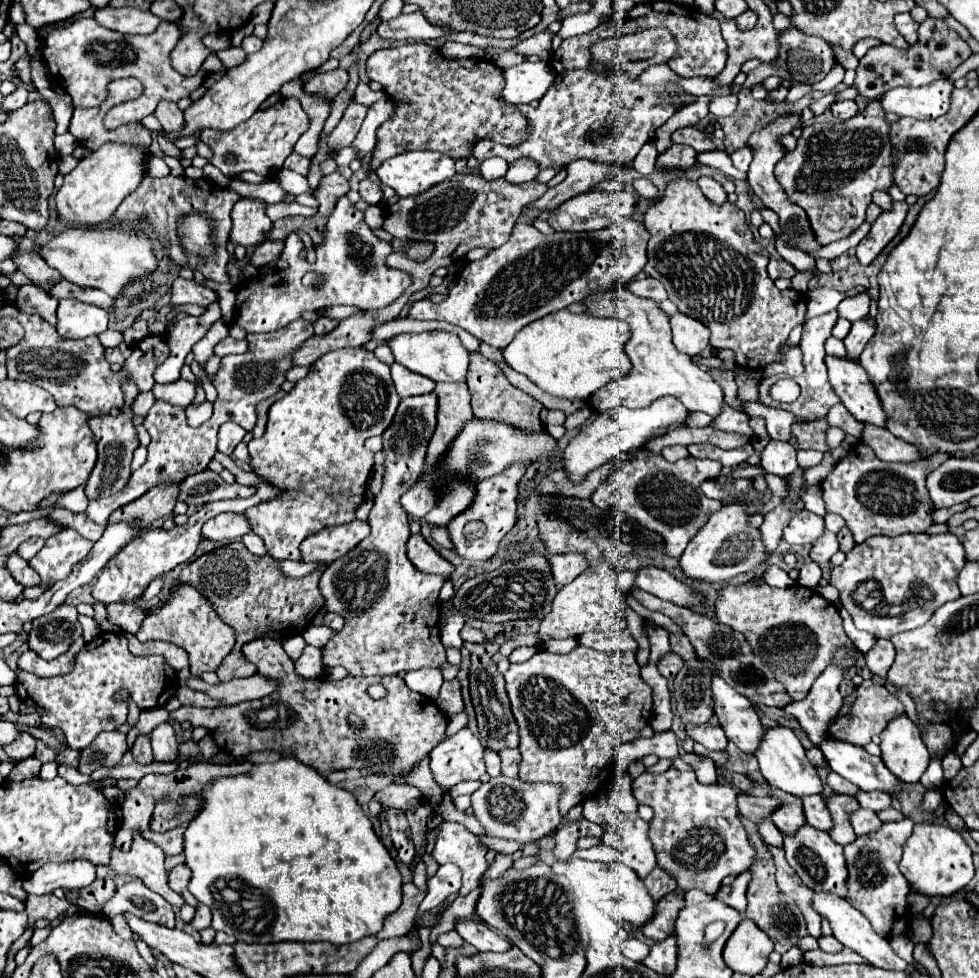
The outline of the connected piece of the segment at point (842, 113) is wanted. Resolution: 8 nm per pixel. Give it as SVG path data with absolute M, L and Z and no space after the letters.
M839 101L835 105L831 105L831 113L841 119L841 121L847 121L851 117L857 115L857 103L855 101Z

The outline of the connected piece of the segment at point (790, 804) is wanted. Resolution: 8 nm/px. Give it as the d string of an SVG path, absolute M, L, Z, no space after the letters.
M773 787L773 797L781 797L783 805L771 815L771 821L775 823L775 827L783 833L783 835L793 835L797 833L797 829L801 829L805 825L805 815L803 815L803 805L801 799L791 797L779 789Z

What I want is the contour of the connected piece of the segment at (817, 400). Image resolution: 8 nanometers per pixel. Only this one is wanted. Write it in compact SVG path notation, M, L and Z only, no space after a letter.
M837 309L827 313L827 315L821 315L821 317L813 317L809 319L805 325L803 325L803 335L801 335L801 351L803 351L803 365L805 365L805 373L801 377L795 377L795 383L801 387L801 395L799 395L799 401L793 401L793 403L781 403L777 407L781 409L787 409L787 411L793 411L797 415L797 421L813 421L813 419L821 419L829 413L829 409L839 403L839 397L837 393L833 391L831 383L829 383L829 377L827 377L827 365L825 365L825 341L827 337L831 335L831 329L833 325L837 323L839 319L839 313Z

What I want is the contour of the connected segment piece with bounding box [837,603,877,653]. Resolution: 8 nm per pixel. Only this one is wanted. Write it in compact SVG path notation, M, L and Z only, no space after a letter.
M837 603L837 607L839 607L839 615L841 615L841 619L843 619L845 633L851 637L851 641L857 645L857 649L859 649L859 651L863 651L863 653L871 651L871 649L875 647L875 643L877 643L877 637L875 637L875 635L871 635L871 633L867 633L867 631L857 629L857 627L853 625L851 615L849 615L849 613L847 613L839 603Z

